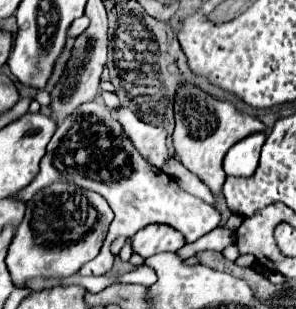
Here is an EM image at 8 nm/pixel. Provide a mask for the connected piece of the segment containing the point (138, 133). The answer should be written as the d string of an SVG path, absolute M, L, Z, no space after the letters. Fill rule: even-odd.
M117 107L113 109L113 117L117 117L117 121L121 123L125 135L133 141L135 149L155 167L161 167L165 163L165 159L169 157L167 147L165 147L165 129L161 127L153 127L143 123L141 119L137 119L137 115L133 115L127 107Z

